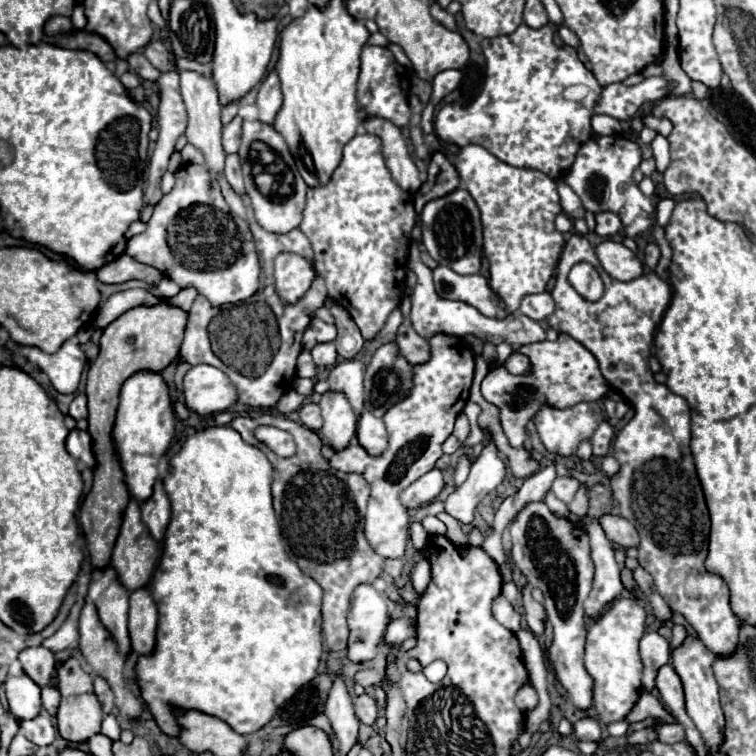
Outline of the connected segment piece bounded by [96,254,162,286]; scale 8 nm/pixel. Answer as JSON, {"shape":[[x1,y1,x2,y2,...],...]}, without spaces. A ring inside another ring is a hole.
{"shape":[[122,254,118,260,102,266,96,272,96,276,98,276,100,282,106,282,106,284,118,284,118,282,138,278,138,280,144,280,146,284,150,284,150,286,156,286,162,280,162,274,156,268,150,268,150,266,134,260,128,254]]}

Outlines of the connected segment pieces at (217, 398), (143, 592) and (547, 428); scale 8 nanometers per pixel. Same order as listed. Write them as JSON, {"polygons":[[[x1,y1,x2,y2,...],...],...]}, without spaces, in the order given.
{"polygons":[[[198,364,184,376,184,402,200,416,224,412,236,402,236,388,222,370]],[[140,588,130,594,130,612,128,612,128,632,132,648,138,656,150,656,156,646,156,626,158,610,146,588]],[[580,402,572,408,558,410,542,404,534,416,534,424,544,448,558,456,570,456,578,444,594,434,602,422,602,408,598,402]]]}

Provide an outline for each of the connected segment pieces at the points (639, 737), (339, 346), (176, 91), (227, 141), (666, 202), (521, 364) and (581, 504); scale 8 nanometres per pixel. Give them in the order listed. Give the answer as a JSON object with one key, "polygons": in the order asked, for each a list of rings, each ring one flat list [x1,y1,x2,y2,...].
{"polygons":[[[658,723,651,729,643,729,636,731,628,736,627,742,630,746,636,746,638,744,646,745,654,740,657,740,656,728]],[[332,304,330,312,335,318,338,333,334,341,338,355,344,359,352,360,364,348,362,334,358,332,358,326,354,324,354,320,346,308,342,308,340,304]],[[178,70,162,72,156,82,160,86,160,96,162,98,160,98,160,106,158,106,158,130,160,130,160,136,158,136,158,142,156,142,156,150,154,150,152,158,150,158,150,178,148,178,148,188,144,190,144,200,150,206,156,206,158,200,162,200,160,178,166,172,166,166,168,166,168,160,170,160,170,156,174,152,176,140,186,132,186,124,188,124,184,100,182,100,182,94,180,94,180,74,178,74]],[[236,116,232,122,228,122,222,130,222,146,226,150,226,154,230,152,238,152,242,140,242,118]],[[671,198,661,199,656,208,656,223,661,227,666,226,670,221,675,201]],[[512,352,512,356,504,362,504,368,514,376,526,376,526,372,530,372,530,358,520,352]],[[580,486,580,490,576,492,574,500,568,504,570,512,576,514,580,520,588,514,588,488,586,486]]]}

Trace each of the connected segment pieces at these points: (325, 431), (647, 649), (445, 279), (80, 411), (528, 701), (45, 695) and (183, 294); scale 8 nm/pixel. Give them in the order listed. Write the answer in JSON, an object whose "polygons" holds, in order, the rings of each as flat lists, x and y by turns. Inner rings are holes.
{"polygons":[[[326,392,320,400,320,410,324,418,324,426,320,428,324,440,338,452,344,450,352,436,356,434,356,416,344,398,344,394,336,392]],[[648,632,640,640,640,656,644,662,642,674,644,692,654,692,654,676,658,676,658,668,670,662,670,644,658,632]],[[438,266,432,272,434,272,436,292,442,298,462,300,490,318,498,314,498,306,492,300,492,288,488,286,488,280,482,274,460,276,446,266]],[[76,394,76,398,72,400,70,404,70,416,74,420,80,420,80,418,86,418,88,416,88,408,86,408,88,400,86,400,86,394]],[[522,686,520,690,518,690,518,694,515,695,515,703,523,712,529,712,533,710,538,703,538,694,536,694,536,690,532,688,532,686]],[[42,688,42,706,46,708,46,712,50,716,56,716,58,712,58,704,60,704,60,692,56,688]],[[186,288,186,290,180,290,174,298,170,298,168,304,174,308,182,308,184,312,190,312,190,306,192,306,196,296,198,296,198,292,194,288]]]}

